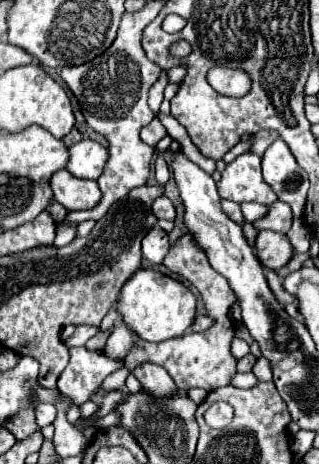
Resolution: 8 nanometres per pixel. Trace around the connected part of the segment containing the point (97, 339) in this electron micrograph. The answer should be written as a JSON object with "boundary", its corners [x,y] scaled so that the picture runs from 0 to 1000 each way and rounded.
{"boundary":[[[351,709],[348,713],[310,713],[304,720],[298,720],[288,728],[279,731],[266,748],[276,754],[288,754],[288,756],[323,754],[348,716]]]}

